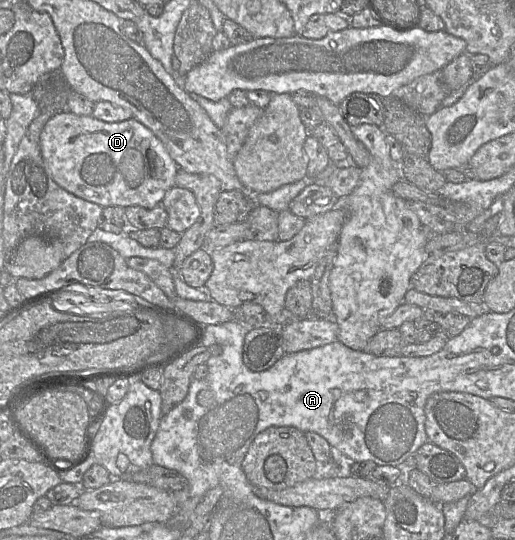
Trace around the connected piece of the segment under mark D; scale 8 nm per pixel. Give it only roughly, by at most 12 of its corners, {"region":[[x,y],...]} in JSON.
{"region":[[62,110],[40,147],[60,187],[154,208],[177,164],[134,118]]}

